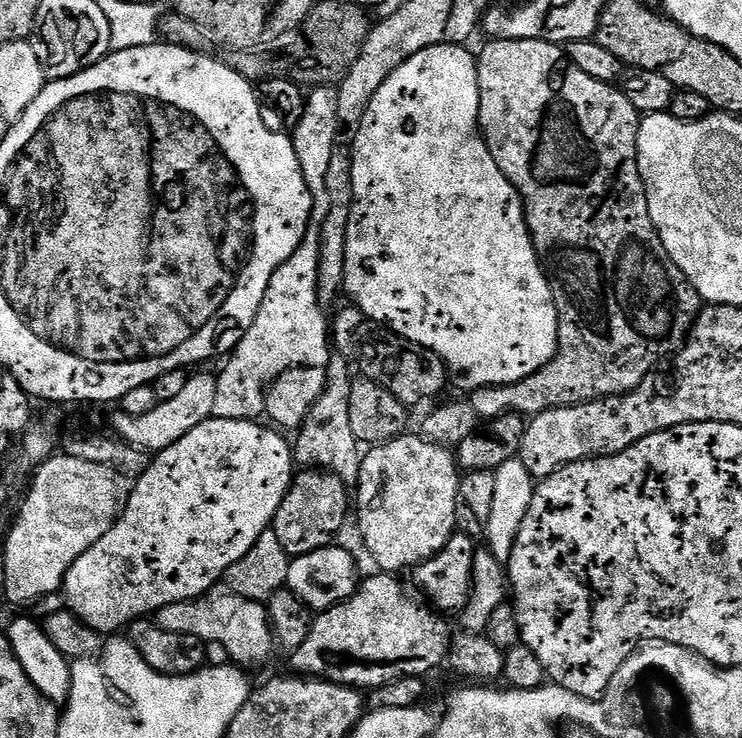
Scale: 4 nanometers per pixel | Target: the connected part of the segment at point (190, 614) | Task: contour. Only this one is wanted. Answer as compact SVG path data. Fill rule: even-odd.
M217 586L205 596L193 600L174 602L155 612L154 619L162 630L170 630L170 634L190 634L205 644L218 642L226 646L229 661L240 666L260 664L270 659L272 651L278 648L272 623L268 621L267 607L258 601L247 600L225 586Z

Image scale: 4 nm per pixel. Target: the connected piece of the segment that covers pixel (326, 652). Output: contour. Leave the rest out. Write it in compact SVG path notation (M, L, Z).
M392 574L375 575L365 580L363 577L351 598L323 609L313 619L306 642L291 653L293 673L344 684L347 688L371 690L403 676L427 677L428 672L447 661L447 619L419 595L411 596L400 578Z

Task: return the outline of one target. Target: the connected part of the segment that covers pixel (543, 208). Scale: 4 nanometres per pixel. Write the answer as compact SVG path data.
M493 40L487 41L481 52L478 52L476 69L478 70L478 90L480 91L480 135L484 137L490 154L494 154L494 162L498 162L498 170L506 174L506 178L514 187L516 193L524 201L524 220L528 224L528 232L532 235L532 245L540 255L540 265L548 273L548 285L552 287L554 306L558 310L558 338L560 348L556 357L542 370L529 376L502 382L496 388L476 388L470 393L470 403L474 414L481 421L487 422L505 416L511 412L525 418L542 414L546 410L565 408L575 404L585 404L591 400L605 400L608 396L624 396L636 389L653 371L652 368L663 356L671 357L684 347L696 322L702 301L694 286L678 270L678 266L668 257L656 233L654 222L650 218L650 206L646 198L644 180L638 170L636 147L638 146L638 130L642 114L630 102L630 98L616 84L598 82L598 78L590 78L583 70L569 65L559 47L541 40Z

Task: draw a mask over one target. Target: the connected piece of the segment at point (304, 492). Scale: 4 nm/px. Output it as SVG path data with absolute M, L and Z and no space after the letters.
M300 470L293 475L278 514L272 519L271 529L284 543L292 558L305 556L322 547L323 536L332 536L344 524L344 515L350 512L350 492L339 476L323 470Z

